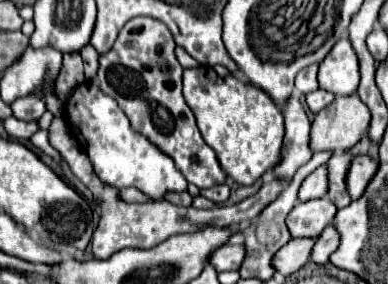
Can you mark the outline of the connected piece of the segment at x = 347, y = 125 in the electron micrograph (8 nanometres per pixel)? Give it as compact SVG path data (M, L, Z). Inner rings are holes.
M337 96L333 104L323 108L309 134L309 148L313 152L321 150L347 150L361 140L369 128L369 108L355 96Z

